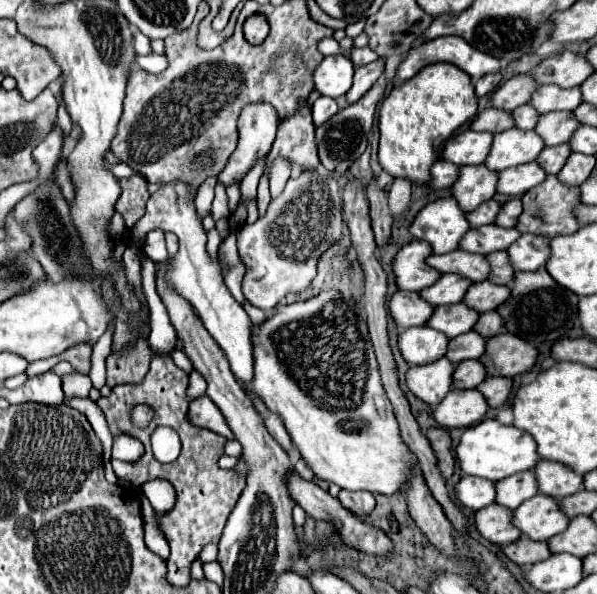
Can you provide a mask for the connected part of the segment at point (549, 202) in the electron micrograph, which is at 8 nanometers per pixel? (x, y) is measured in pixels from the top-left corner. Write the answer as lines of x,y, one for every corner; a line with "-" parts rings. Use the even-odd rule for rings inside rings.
547,175
543,185
537,185
537,189
529,189
529,193
523,195
523,213
517,219
515,229
521,233
533,233
543,237
557,237
557,235
571,235
581,225
573,215
573,207
579,205
579,189
563,185
557,181
555,175

